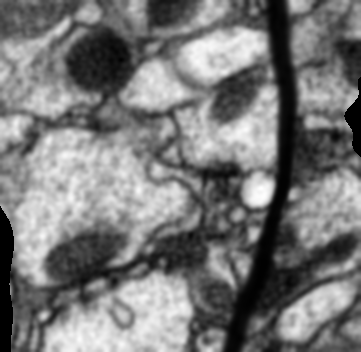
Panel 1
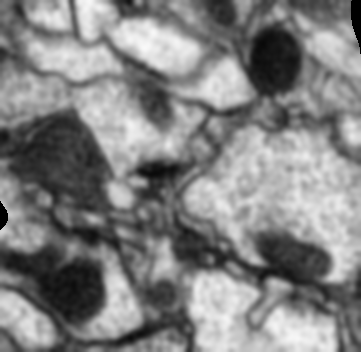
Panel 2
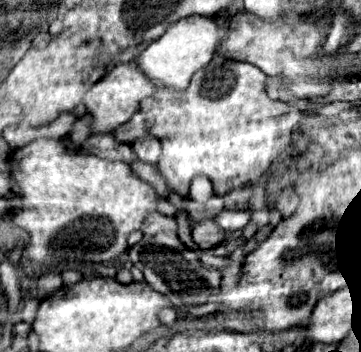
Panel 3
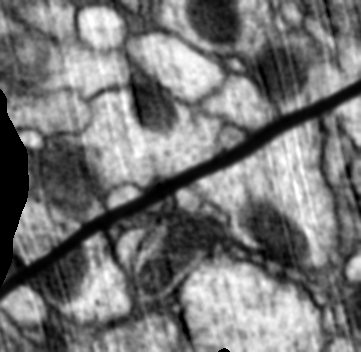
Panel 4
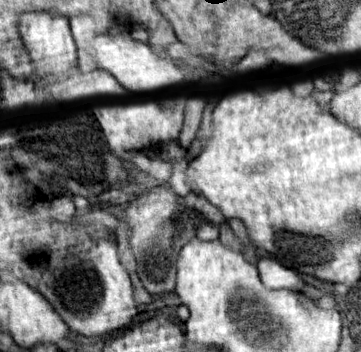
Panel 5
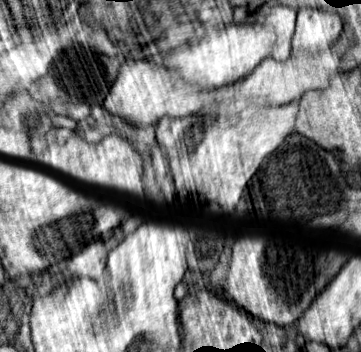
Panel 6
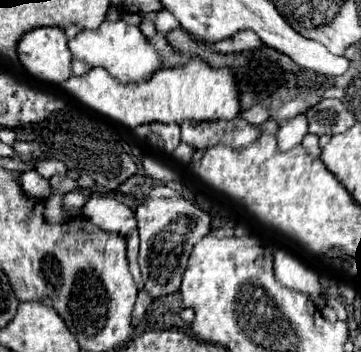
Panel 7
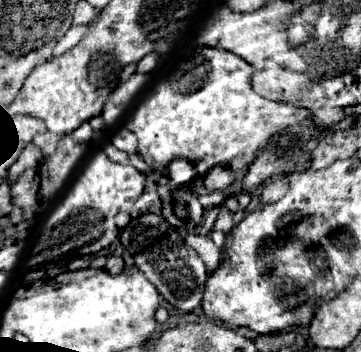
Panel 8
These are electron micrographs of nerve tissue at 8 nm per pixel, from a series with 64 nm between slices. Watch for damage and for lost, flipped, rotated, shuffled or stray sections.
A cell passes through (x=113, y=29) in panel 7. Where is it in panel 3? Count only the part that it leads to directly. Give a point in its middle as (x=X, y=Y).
(x=170, y=62)

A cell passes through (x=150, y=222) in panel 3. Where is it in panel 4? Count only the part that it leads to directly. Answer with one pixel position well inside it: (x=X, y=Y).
(x=187, y=200)

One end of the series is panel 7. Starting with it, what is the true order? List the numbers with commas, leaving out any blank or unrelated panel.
7, 5, 6, 2, 1, 4, 8, 3

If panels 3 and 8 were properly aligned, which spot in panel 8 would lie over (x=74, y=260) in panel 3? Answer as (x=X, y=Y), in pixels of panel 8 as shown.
(x=60, y=255)

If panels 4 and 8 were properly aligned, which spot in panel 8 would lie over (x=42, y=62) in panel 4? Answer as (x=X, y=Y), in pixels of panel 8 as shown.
(x=310, y=35)

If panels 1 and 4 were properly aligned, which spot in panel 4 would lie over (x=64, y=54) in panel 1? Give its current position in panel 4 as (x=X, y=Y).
(x=310, y=58)

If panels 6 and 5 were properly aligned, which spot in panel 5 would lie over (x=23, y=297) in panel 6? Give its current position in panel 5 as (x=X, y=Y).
(x=345, y=302)

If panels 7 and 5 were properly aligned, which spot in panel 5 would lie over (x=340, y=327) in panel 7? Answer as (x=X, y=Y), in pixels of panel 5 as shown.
(x=337, y=318)

